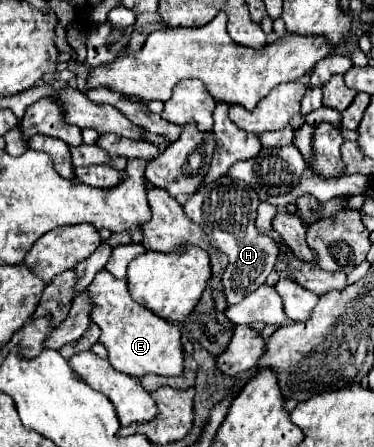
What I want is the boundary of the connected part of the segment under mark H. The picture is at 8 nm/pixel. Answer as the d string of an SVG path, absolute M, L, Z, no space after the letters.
M222 176L206 186L202 186L192 198L184 204L184 214L202 226L212 246L216 244L220 252L228 256L228 268L224 268L220 280L222 280L222 292L228 306L240 304L246 294L254 292L260 284L266 282L266 276L272 272L278 246L270 236L264 236L256 230L256 208L258 208L258 196L256 192L244 184L244 182L232 182L232 178Z

